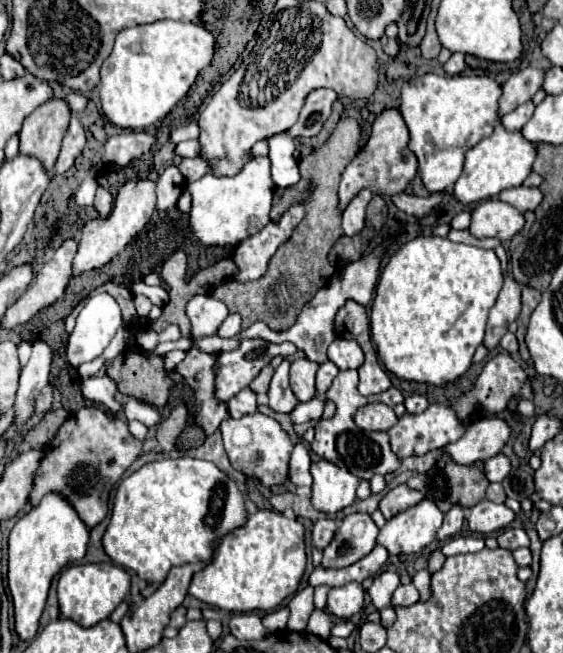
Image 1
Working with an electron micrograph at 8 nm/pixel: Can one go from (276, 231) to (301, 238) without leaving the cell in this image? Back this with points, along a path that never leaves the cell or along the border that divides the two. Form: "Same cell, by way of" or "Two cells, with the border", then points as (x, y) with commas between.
Two cells, with the border (267, 270), (269, 260), (277, 251), (277, 248), (290, 238), (293, 230), (303, 219), (304, 204), (293, 204), (281, 216), (280, 221), (271, 221)

